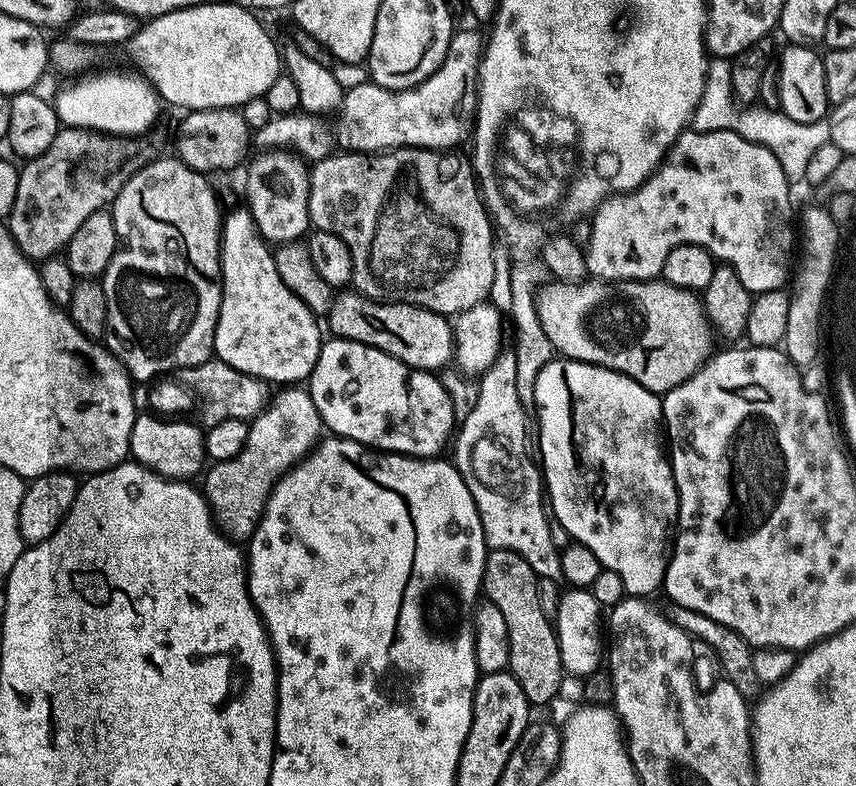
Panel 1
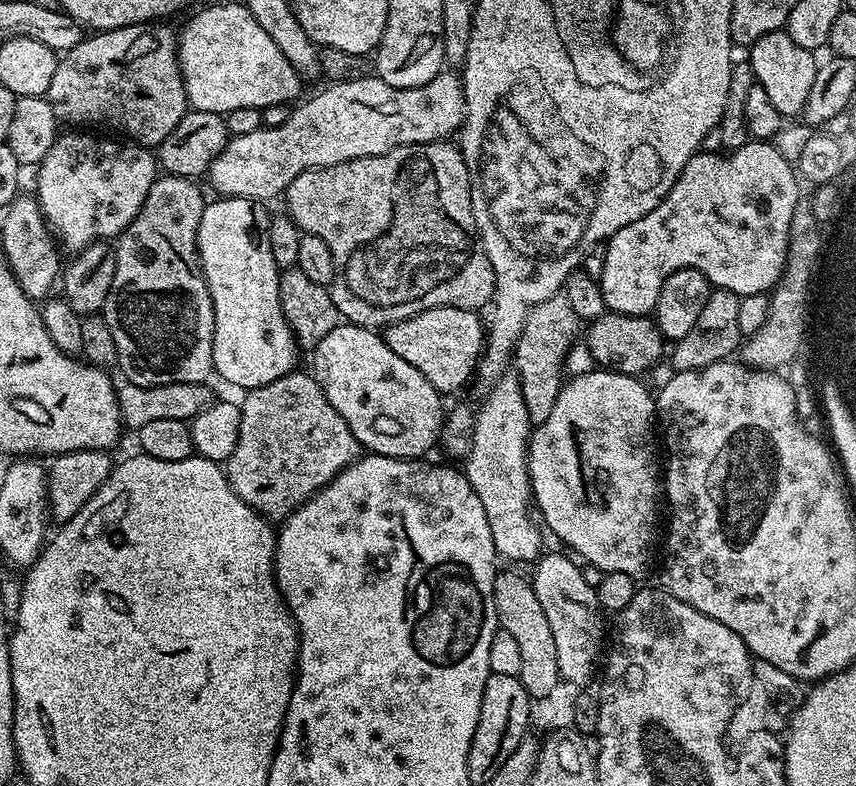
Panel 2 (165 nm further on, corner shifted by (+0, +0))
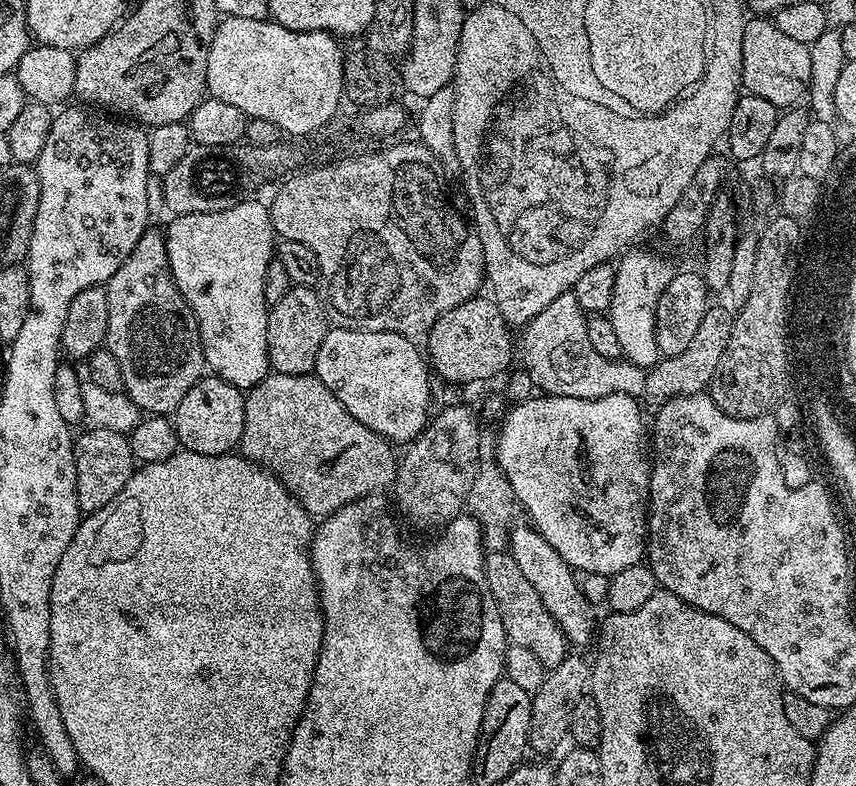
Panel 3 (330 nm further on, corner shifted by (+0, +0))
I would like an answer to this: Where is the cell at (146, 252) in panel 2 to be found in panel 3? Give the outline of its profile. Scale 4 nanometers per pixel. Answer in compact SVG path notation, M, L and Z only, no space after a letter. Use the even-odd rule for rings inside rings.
M155 226L149 227L138 238L138 246L130 250L126 262L107 282L108 301L110 302L110 326L106 346L118 358L122 366L124 391L127 392L141 413L154 416L168 416L175 413L178 402L186 398L190 386L194 386L205 375L204 351L200 341L198 322L172 277L166 254L165 233Z

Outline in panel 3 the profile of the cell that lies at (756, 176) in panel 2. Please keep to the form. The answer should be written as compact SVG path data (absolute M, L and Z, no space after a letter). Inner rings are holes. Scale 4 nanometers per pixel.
M633 246L619 257L615 265L613 298L606 311L608 321L614 326L614 335L622 346L622 357L642 369L653 368L661 359L656 341L656 307L662 290L670 286L677 269L668 260L663 260L648 248Z

